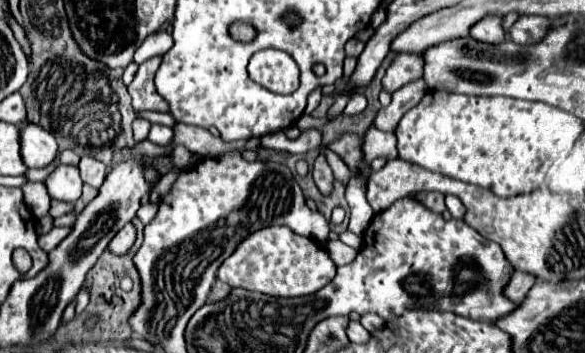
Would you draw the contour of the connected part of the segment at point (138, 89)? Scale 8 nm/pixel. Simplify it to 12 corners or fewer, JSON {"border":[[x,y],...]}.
{"border":[[160,57],[144,61],[128,85],[134,109],[166,111],[156,93]]}

